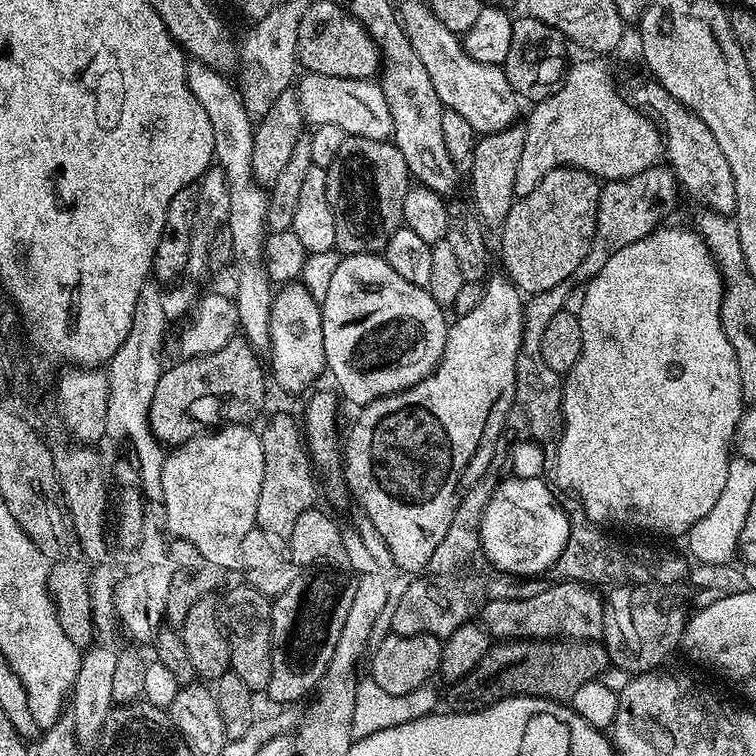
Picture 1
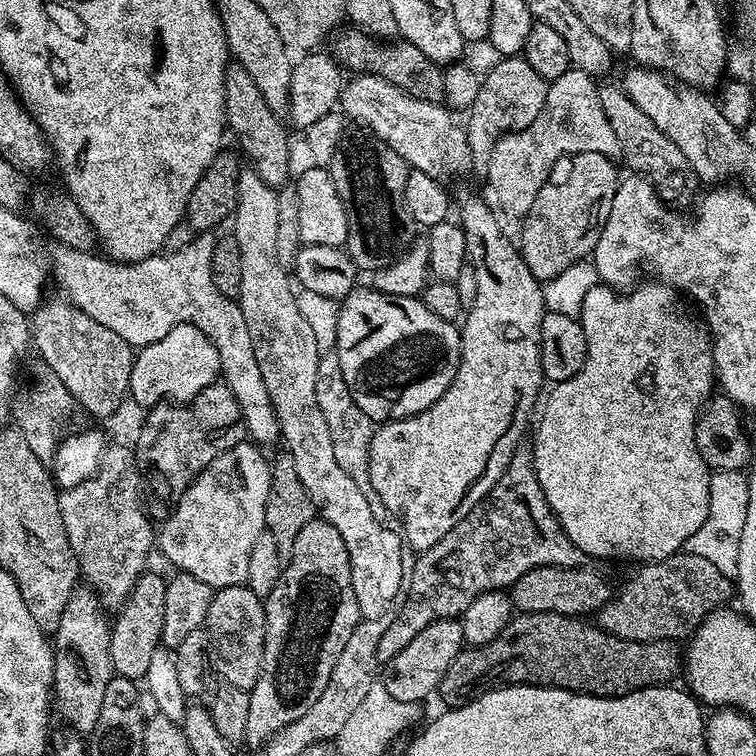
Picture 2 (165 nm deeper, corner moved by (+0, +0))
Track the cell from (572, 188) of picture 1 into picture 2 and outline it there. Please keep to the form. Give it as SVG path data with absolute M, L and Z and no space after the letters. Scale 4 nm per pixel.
M579 152L573 156L563 156L556 165L550 170L548 181L542 186L542 190L538 190L538 194L534 198L534 202L530 206L528 215L523 217L520 228L520 240L518 236L518 247L520 250L520 257L526 262L526 266L530 266L530 274L534 274L534 278L538 281L545 282L554 279L566 270L568 266L573 266L579 260L587 260L592 255L592 251L596 248L598 238L602 234L602 226L606 226L606 218L610 218L610 205L614 202L614 194L616 193L616 186L618 183L618 175L616 176L616 168L611 159L602 154L594 154L593 152Z

